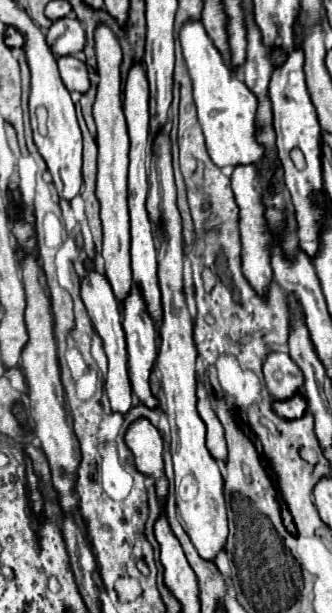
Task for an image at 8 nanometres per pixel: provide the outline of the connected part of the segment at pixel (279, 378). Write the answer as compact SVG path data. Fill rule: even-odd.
M270 352L264 360L264 380L274 400L288 400L304 386L304 374L286 352Z

